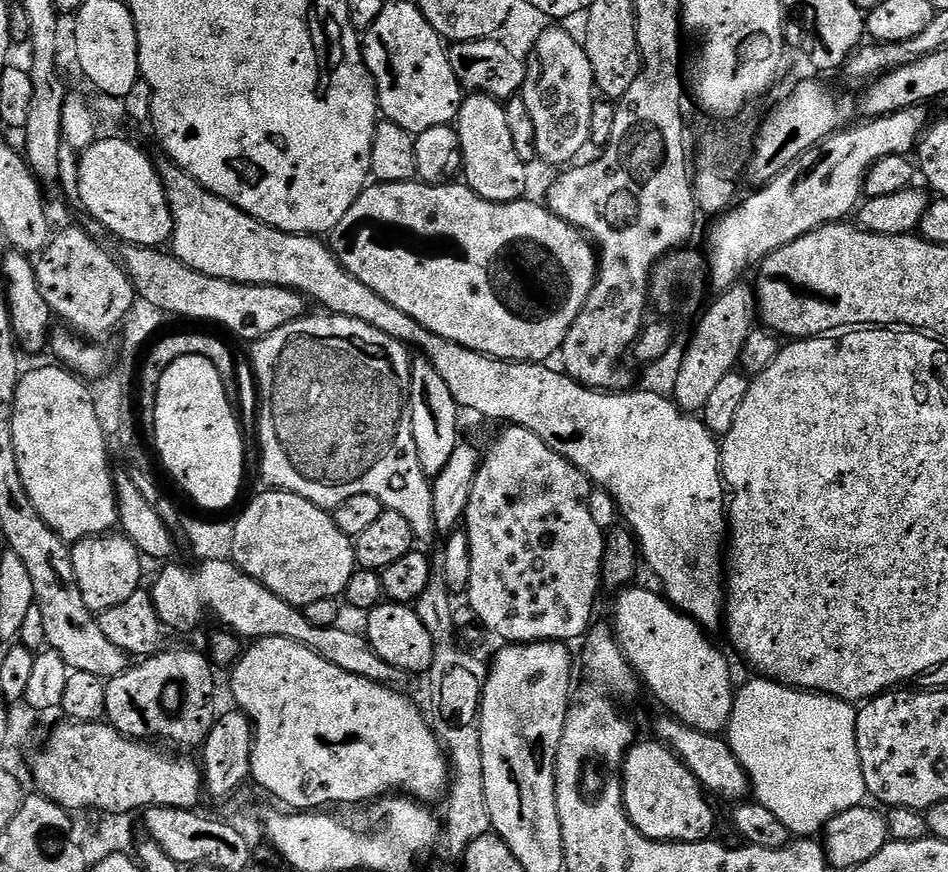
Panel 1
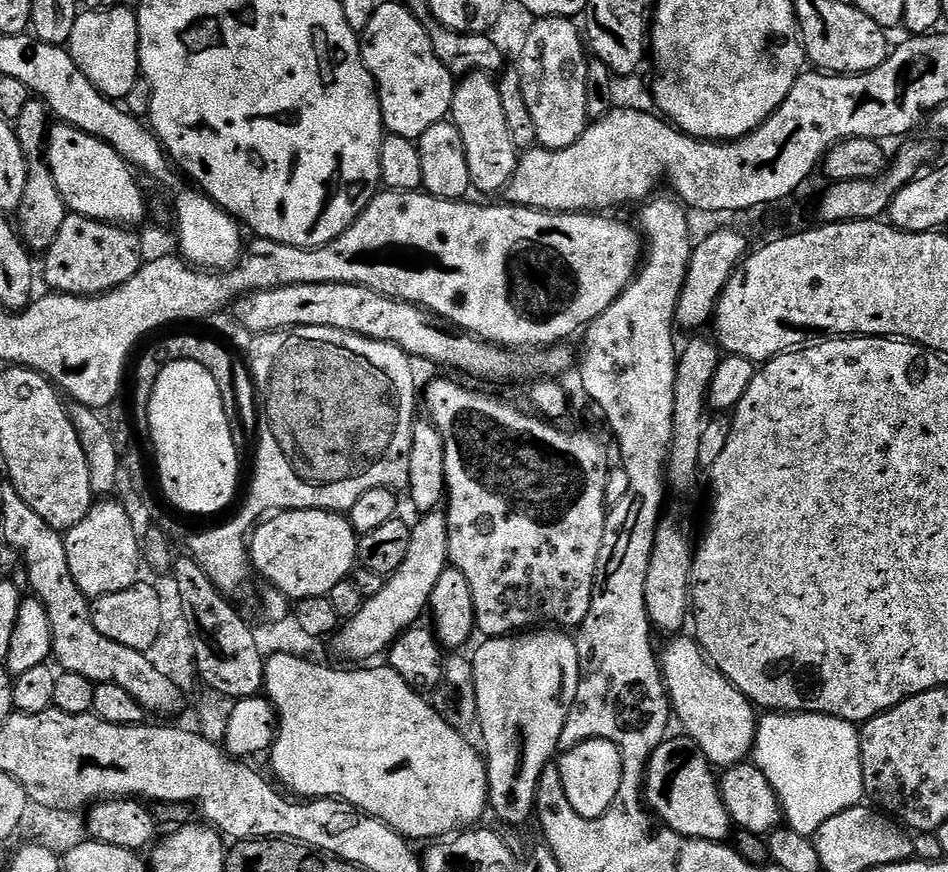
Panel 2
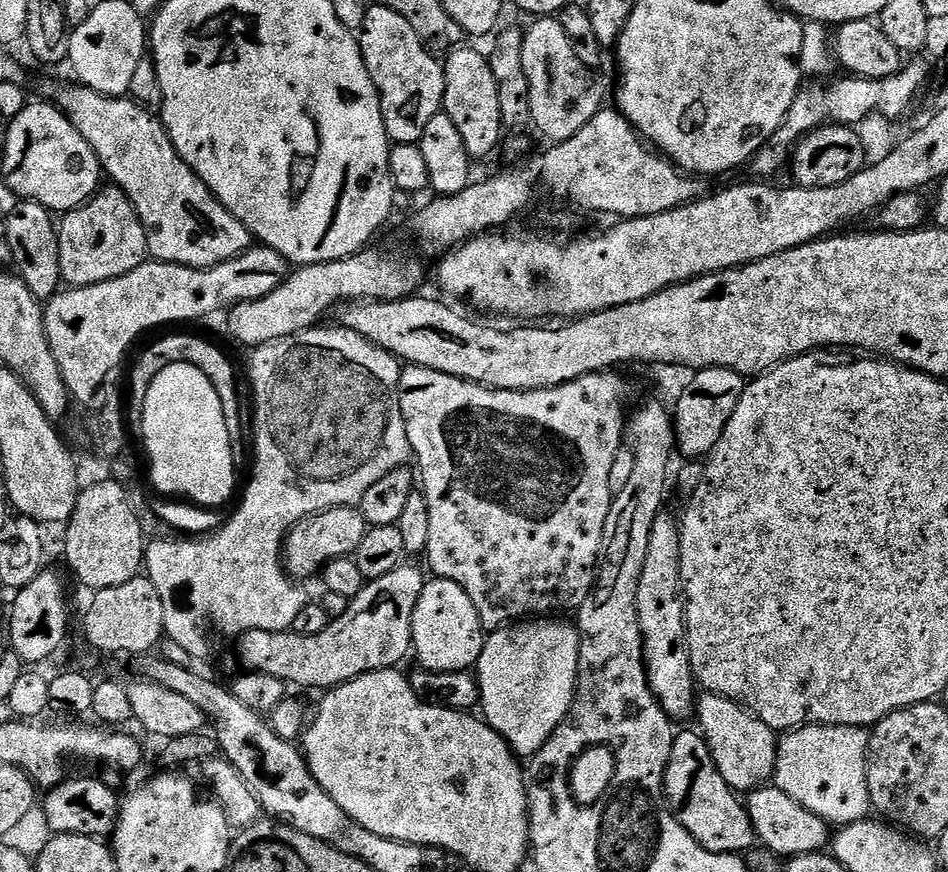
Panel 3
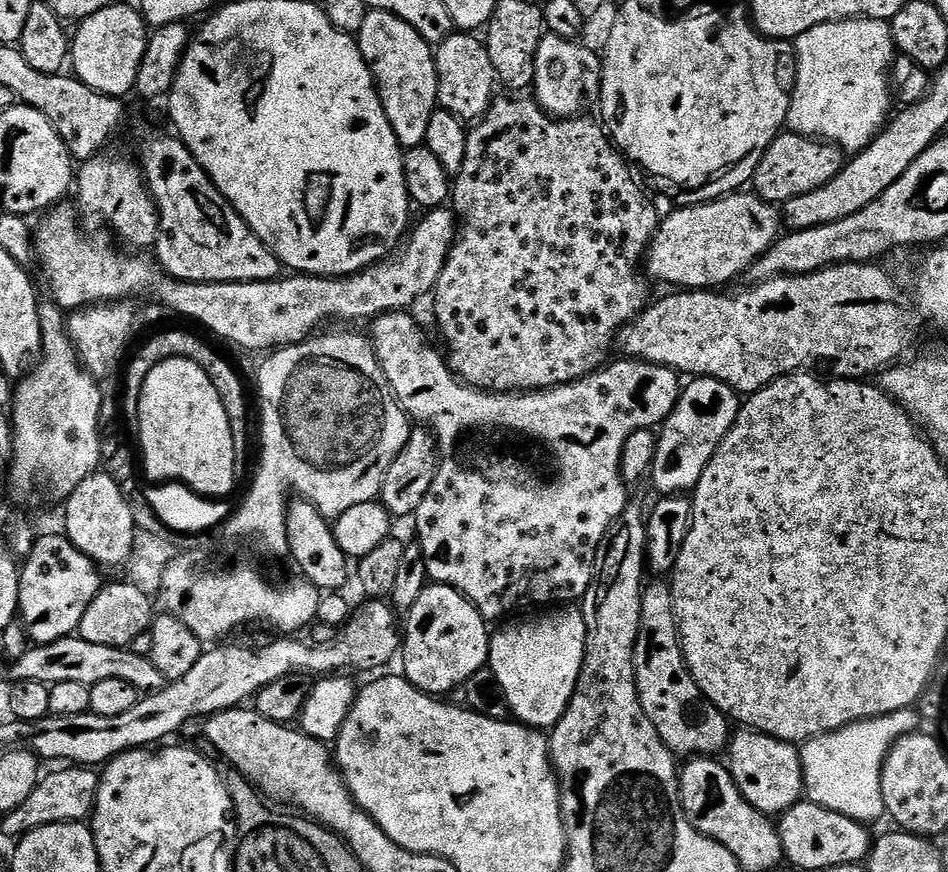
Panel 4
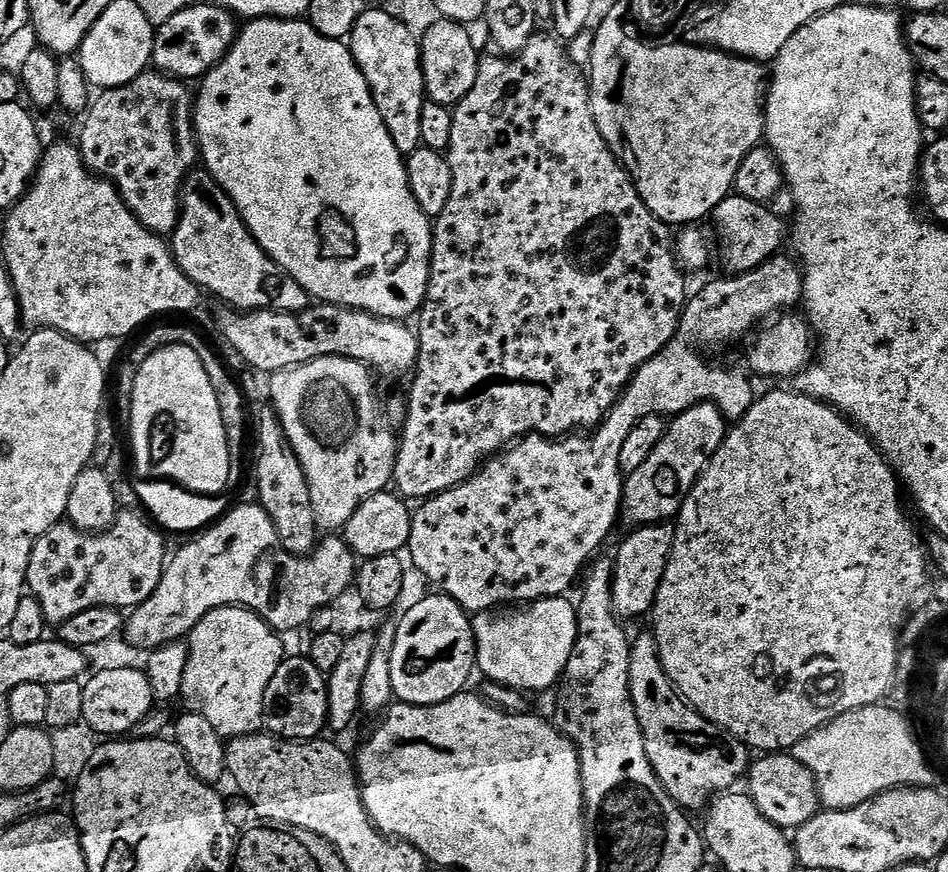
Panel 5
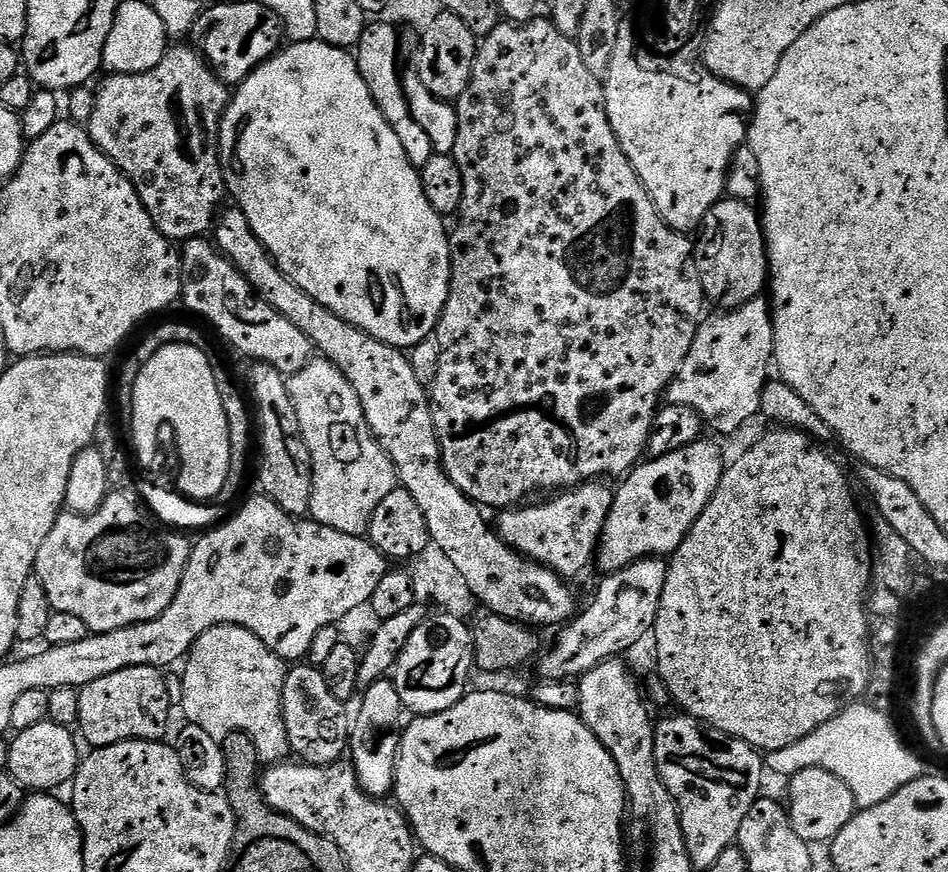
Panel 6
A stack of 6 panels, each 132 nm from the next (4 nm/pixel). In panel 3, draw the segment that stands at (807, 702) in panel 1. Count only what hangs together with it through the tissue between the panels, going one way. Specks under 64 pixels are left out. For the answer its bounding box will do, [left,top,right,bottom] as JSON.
[775,724,873,826]

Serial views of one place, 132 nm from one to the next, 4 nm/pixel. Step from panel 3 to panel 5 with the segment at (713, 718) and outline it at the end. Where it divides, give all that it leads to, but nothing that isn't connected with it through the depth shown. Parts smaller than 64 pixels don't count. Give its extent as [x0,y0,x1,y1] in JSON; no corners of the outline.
[750,754,822,830]

